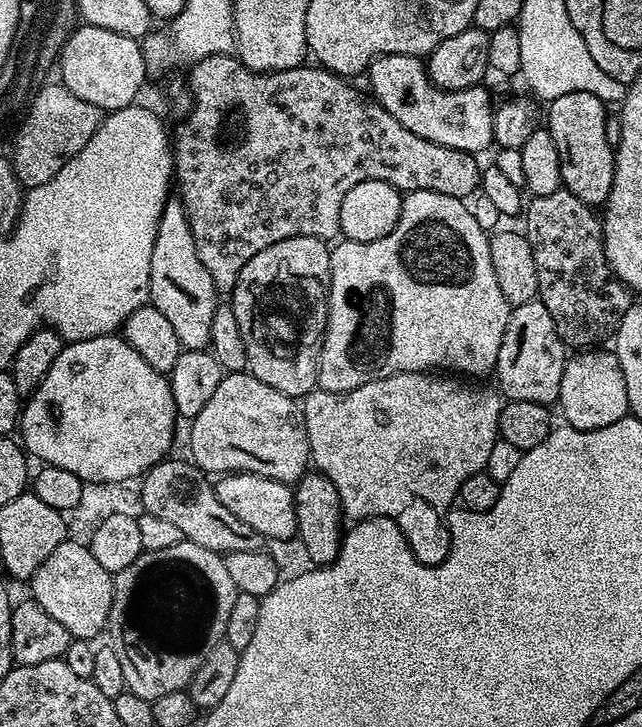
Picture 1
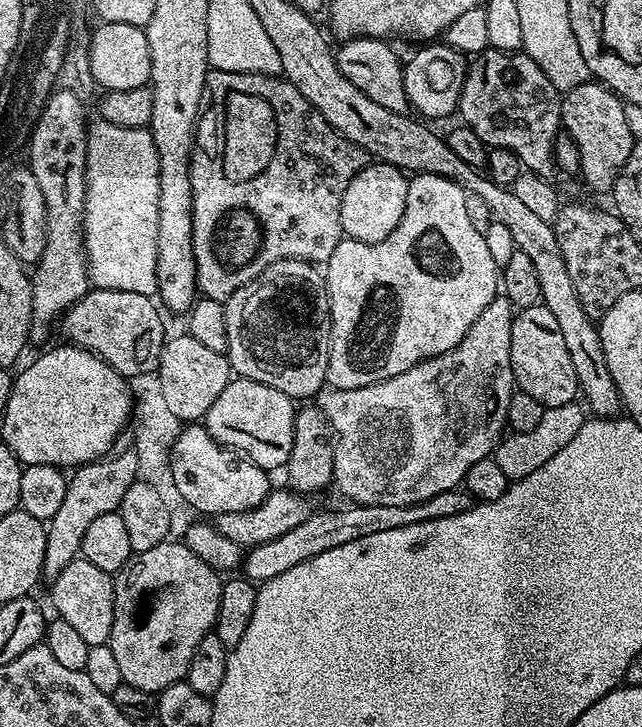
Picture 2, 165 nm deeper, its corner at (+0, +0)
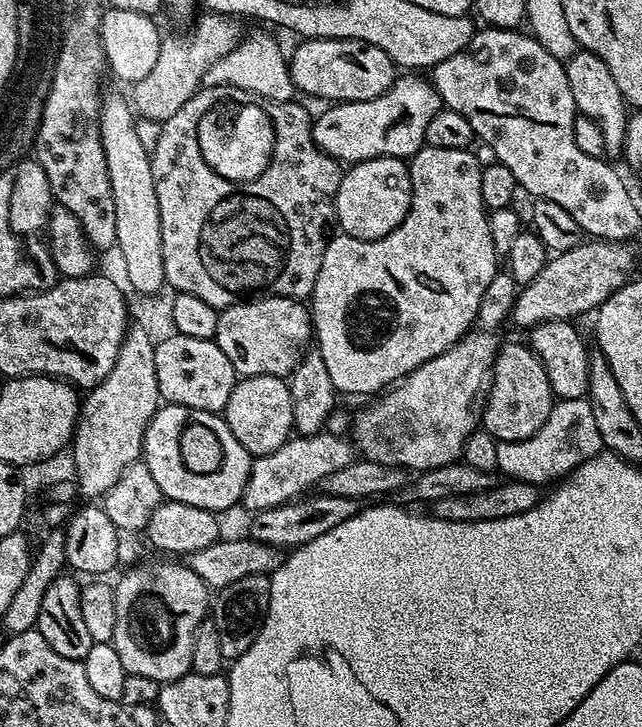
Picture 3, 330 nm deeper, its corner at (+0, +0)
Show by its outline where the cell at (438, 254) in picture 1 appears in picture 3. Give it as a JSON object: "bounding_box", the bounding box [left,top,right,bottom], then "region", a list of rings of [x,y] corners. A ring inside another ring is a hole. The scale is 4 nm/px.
{"bounding_box":[310,148,498,396],"region":[[[445,148],[418,149],[408,164],[408,173],[412,183],[412,201],[406,218],[390,234],[377,240],[359,240],[353,236],[336,234],[329,239],[326,254],[322,254],[322,270],[318,270],[318,278],[314,282],[314,290],[310,297],[310,311],[312,313],[312,330],[315,347],[322,354],[322,362],[326,362],[326,371],[334,381],[337,393],[349,392],[352,396],[364,396],[367,392],[379,393],[389,386],[409,376],[418,366],[430,362],[438,354],[455,346],[476,323],[476,315],[482,306],[482,298],[486,294],[486,286],[495,278],[498,271],[496,265],[496,240],[492,237],[492,228],[488,225],[489,209],[482,202],[482,160],[475,156],[475,151],[446,150]]]}

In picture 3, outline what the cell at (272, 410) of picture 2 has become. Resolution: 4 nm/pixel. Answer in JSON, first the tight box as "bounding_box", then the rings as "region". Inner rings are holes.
{"bounding_box":[222,376,294,458],"region":[[[246,376],[237,379],[230,402],[226,402],[222,415],[230,426],[230,434],[234,434],[234,438],[238,438],[238,442],[242,442],[244,449],[254,458],[278,450],[278,446],[285,444],[294,432],[287,379],[282,376]]]}

